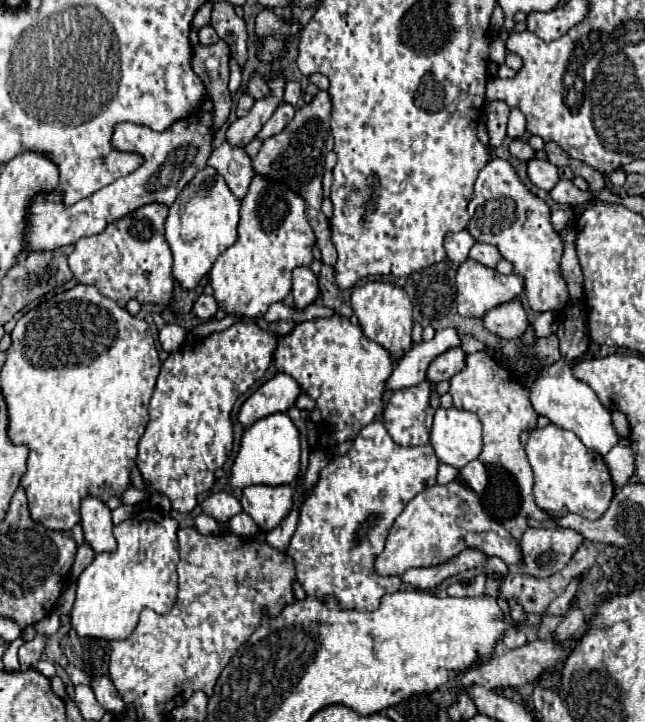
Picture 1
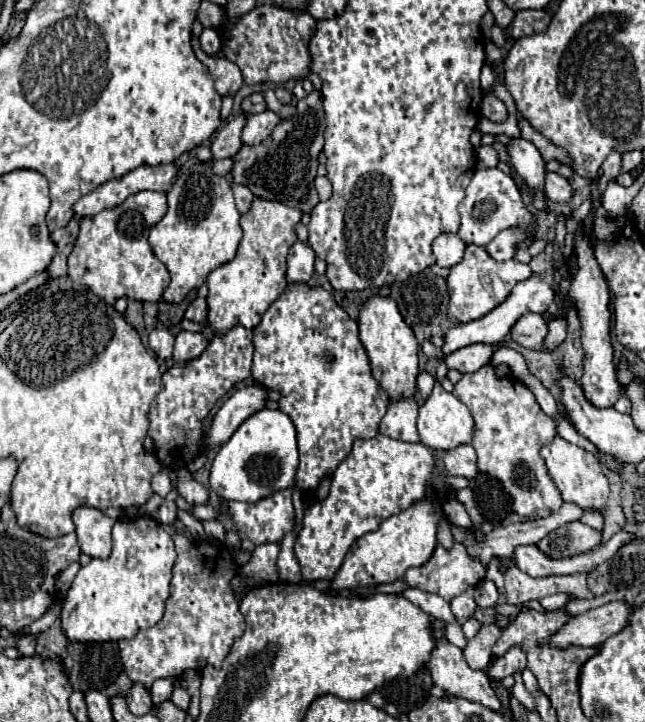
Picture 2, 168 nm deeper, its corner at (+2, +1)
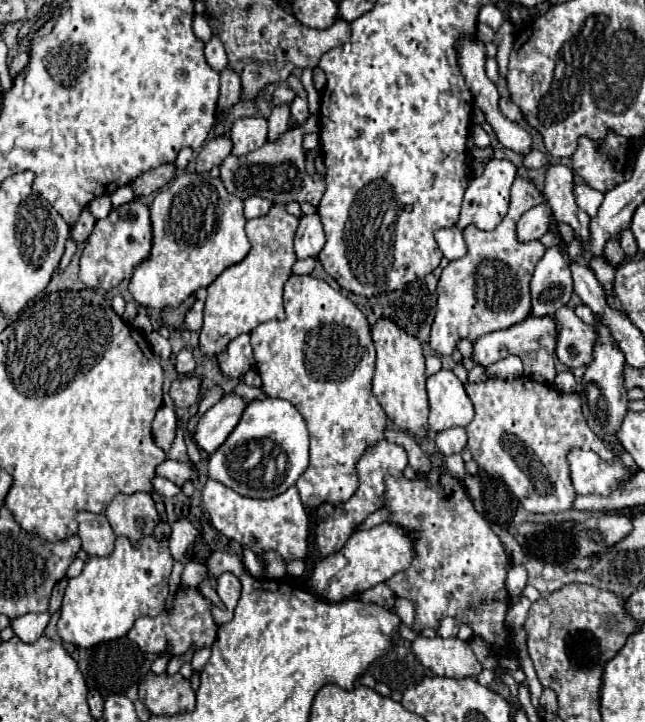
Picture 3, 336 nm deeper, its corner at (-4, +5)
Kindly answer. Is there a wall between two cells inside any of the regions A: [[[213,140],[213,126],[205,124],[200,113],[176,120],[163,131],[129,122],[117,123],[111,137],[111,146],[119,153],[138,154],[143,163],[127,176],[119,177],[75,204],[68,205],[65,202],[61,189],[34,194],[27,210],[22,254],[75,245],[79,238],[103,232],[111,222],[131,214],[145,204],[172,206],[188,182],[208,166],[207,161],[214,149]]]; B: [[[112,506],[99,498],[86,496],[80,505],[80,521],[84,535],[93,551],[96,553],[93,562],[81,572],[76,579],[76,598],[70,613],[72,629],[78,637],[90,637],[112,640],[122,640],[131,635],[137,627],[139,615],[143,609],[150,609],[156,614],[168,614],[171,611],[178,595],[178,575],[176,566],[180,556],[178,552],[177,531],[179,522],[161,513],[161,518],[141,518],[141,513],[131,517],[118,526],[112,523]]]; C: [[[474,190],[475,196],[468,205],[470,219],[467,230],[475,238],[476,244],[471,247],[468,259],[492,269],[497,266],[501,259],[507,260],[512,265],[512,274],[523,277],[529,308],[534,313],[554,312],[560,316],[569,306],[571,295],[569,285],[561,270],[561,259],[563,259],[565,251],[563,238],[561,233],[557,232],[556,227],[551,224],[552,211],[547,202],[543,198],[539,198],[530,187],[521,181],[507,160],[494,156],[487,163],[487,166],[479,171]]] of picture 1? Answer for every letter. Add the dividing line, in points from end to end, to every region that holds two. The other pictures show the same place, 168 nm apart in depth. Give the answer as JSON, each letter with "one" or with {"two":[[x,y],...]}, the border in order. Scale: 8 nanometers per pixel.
{"A":"one","B":{"two":[[114,526],[112,534],[115,539],[115,548],[112,551],[96,553]]},"C":{"two":[[476,242],[480,241],[494,245],[502,258]]}}

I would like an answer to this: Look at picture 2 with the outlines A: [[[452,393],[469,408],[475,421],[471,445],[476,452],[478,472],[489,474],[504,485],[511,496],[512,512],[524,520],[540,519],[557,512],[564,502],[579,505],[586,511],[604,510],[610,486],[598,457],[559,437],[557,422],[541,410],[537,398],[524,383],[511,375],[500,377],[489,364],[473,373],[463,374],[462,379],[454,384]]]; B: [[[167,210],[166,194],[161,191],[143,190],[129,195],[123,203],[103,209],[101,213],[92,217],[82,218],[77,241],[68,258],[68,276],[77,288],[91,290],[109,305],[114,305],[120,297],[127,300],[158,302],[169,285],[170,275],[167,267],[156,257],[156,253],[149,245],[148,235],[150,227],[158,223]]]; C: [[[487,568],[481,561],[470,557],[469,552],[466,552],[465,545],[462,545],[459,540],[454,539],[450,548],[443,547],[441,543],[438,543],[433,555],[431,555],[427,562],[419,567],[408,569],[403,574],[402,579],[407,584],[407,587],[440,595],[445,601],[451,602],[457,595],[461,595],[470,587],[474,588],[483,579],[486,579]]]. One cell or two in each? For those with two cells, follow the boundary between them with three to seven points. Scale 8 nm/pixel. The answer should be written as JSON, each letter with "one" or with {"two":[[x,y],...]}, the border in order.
{"A":{"two":[[557,436],[546,442],[539,449],[539,452],[549,476],[564,501]]},"B":"one","C":"one"}

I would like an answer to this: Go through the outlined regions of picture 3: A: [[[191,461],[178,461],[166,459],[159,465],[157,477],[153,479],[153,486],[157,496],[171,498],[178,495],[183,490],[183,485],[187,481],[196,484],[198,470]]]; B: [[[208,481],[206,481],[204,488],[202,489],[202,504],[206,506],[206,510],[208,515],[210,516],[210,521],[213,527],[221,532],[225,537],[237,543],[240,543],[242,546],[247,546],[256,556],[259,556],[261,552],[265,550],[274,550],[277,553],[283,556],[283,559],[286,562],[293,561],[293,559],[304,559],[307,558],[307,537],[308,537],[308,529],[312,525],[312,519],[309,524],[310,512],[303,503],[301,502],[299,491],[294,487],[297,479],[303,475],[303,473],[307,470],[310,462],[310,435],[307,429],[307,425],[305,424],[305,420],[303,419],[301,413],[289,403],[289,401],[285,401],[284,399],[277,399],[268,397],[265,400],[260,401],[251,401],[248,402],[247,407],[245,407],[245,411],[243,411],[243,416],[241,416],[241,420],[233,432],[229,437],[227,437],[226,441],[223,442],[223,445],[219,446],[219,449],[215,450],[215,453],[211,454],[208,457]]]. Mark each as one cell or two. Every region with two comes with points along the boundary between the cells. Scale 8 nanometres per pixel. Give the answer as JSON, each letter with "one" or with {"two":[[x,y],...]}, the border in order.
{"A":{"two":[[157,475],[165,476],[182,488]]},"B":{"two":[[208,479],[229,486],[244,496],[257,498],[270,498],[290,486],[293,487]]}}

